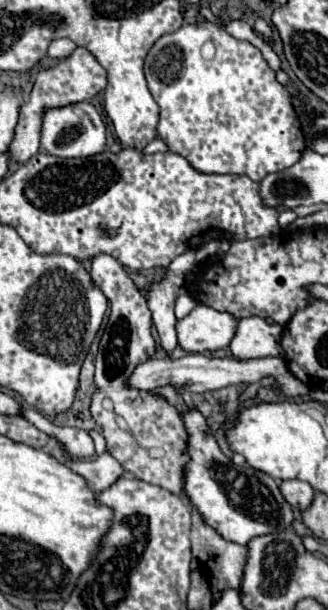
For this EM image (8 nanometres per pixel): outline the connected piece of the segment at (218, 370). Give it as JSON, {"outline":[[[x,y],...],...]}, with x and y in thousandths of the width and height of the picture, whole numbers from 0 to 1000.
{"outline":[[[573,580],[549,590],[524,590],[524,587],[457,587],[451,593],[433,593],[427,600],[415,600],[415,607],[396,613],[390,620],[390,633],[415,636],[415,639],[463,639],[500,630],[524,630],[524,633],[561,633],[579,643],[628,643],[628,639],[671,639],[683,633],[701,630],[732,630],[732,626],[799,626],[805,620],[829,620],[835,623],[835,636],[878,652],[902,652],[902,649],[933,649],[939,636],[902,623],[878,600],[866,597],[860,587],[774,587],[774,590],[713,590],[713,587],[628,587],[610,580]]]}

